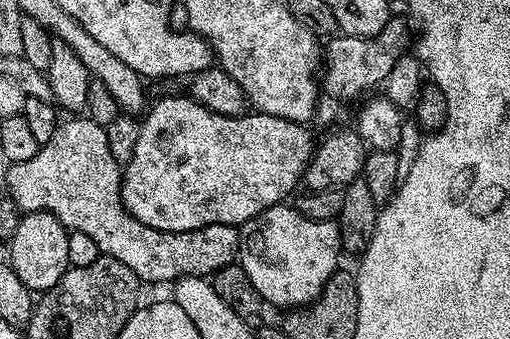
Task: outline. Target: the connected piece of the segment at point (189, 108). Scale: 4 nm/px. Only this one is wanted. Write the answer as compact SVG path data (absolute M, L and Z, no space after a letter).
M183 94L183 96L167 96L164 100L159 100L155 105L153 104L146 109L139 125L139 137L137 138L137 147L133 150L133 158L129 158L129 162L122 169L123 185L121 186L121 198L123 199L125 210L129 210L129 214L133 218L145 222L145 226L153 226L153 230L158 232L188 232L189 230L197 230L205 226L213 226L214 224L242 226L246 220L253 219L257 214L272 208L273 205L284 203L288 199L286 196L295 187L300 187L303 171L307 169L307 164L317 147L316 137L311 137L311 132L307 129L308 125L298 120L277 118L264 112L241 116L222 116L216 112L210 112L208 108L201 106L187 94Z

